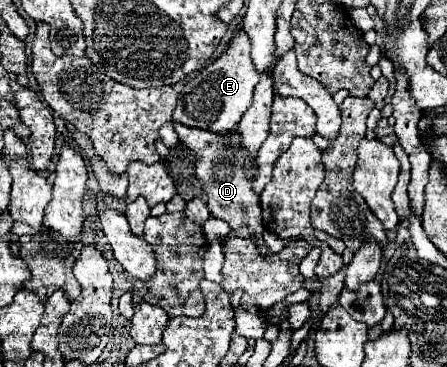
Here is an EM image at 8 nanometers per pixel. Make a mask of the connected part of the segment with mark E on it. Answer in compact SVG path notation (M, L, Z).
M240 28L222 56L182 88L182 92L178 94L178 106L174 110L174 122L216 134L234 132L242 114L248 110L254 86L258 84L258 72L254 68L254 62L250 60L250 46L252 44L248 34Z

